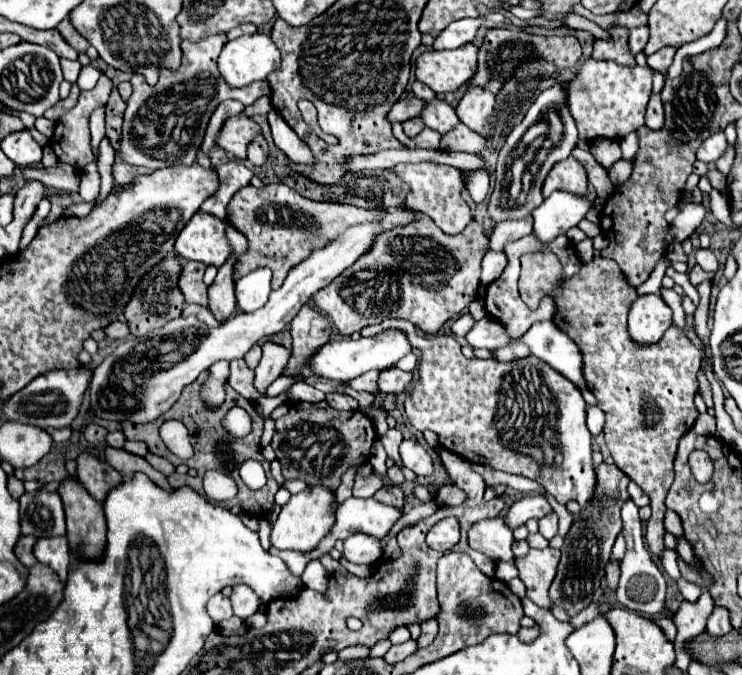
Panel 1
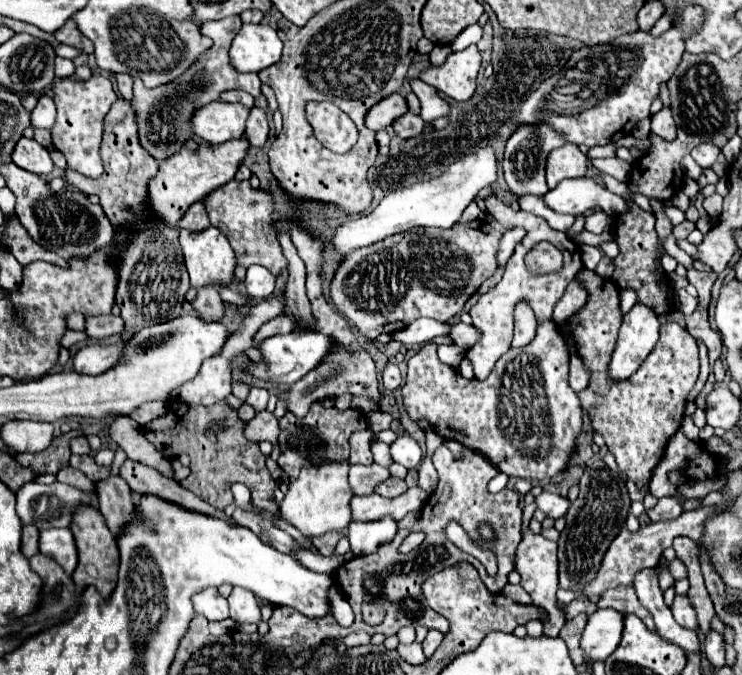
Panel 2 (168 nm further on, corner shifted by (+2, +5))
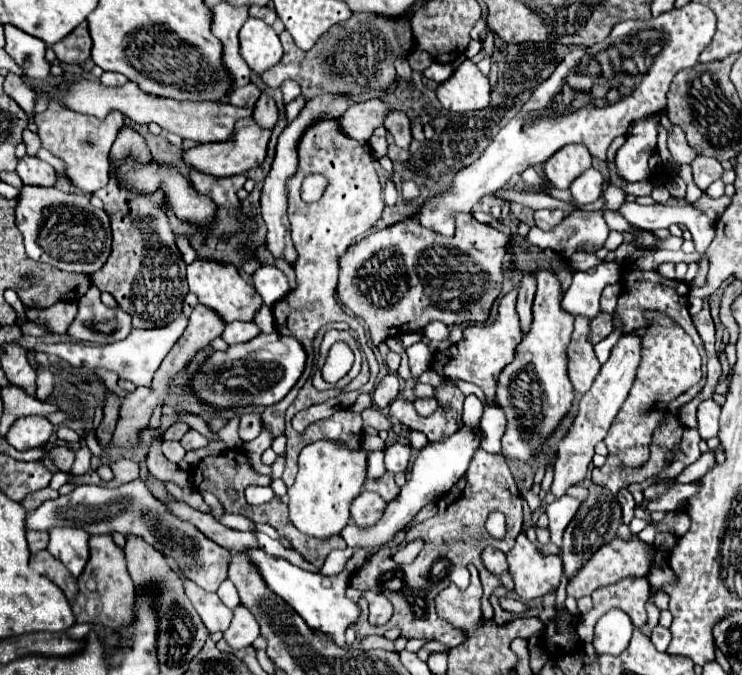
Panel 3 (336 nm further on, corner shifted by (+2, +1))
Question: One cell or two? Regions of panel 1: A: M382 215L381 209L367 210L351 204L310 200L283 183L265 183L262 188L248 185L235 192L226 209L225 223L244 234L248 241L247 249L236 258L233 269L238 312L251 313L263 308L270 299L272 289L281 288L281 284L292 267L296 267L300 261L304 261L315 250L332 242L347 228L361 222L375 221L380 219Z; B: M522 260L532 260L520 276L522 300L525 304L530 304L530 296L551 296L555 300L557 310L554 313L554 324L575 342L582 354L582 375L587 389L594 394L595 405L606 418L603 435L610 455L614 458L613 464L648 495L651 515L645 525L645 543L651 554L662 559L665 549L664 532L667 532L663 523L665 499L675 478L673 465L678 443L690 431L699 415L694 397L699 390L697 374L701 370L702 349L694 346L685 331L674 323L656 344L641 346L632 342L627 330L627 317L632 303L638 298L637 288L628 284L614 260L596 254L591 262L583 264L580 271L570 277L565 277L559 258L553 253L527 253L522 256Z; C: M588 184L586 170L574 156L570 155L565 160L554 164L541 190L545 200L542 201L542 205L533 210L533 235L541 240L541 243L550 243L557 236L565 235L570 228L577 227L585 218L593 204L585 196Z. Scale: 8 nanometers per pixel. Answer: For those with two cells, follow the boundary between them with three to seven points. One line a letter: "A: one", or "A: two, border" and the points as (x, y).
A: two, border (235, 281), (257, 267), (266, 266), (272, 272), (270, 285), (273, 288)
B: one
C: two, border (584, 195), (570, 191), (555, 190), (545, 197)

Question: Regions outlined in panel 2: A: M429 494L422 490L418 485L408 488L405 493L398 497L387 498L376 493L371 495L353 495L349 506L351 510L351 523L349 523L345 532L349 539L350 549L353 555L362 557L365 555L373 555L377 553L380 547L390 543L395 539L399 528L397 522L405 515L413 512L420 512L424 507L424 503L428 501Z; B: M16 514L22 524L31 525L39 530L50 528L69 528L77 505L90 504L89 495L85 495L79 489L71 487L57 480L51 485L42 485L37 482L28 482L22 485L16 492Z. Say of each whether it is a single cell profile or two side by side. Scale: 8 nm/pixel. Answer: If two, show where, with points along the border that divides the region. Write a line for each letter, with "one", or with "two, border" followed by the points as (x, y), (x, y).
A: two, border (351, 521), (370, 521), (384, 517), (391, 517), (397, 521)
B: one

